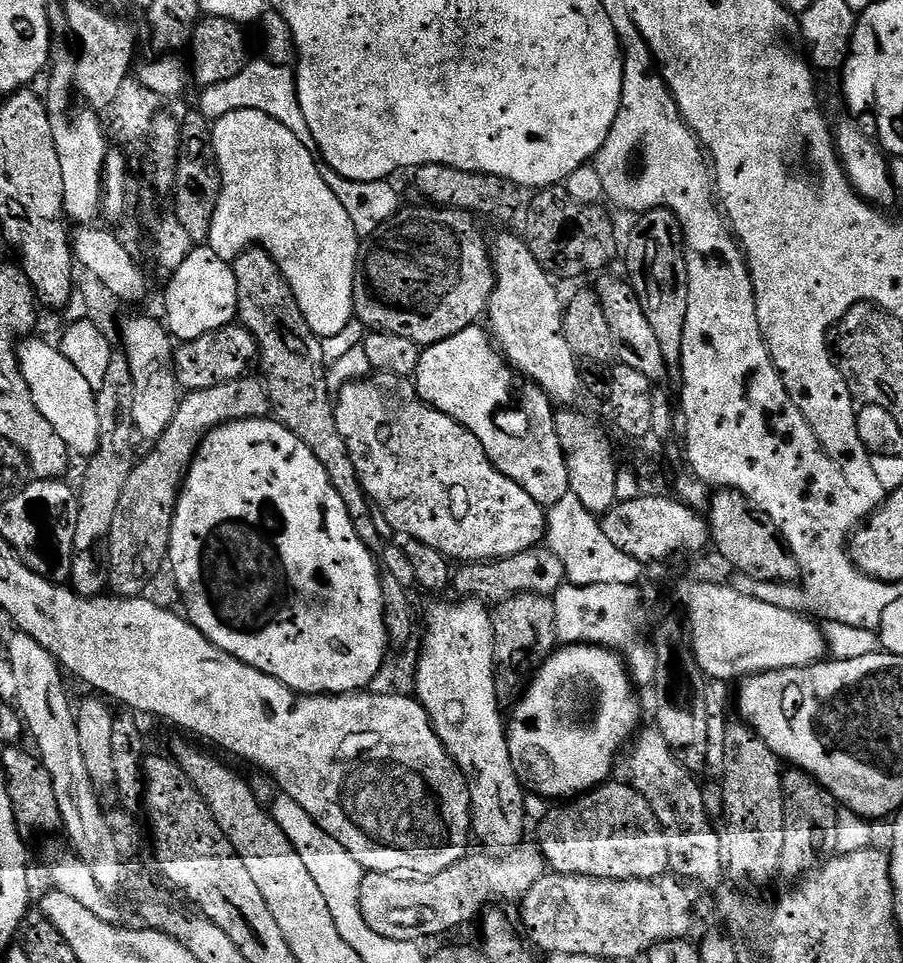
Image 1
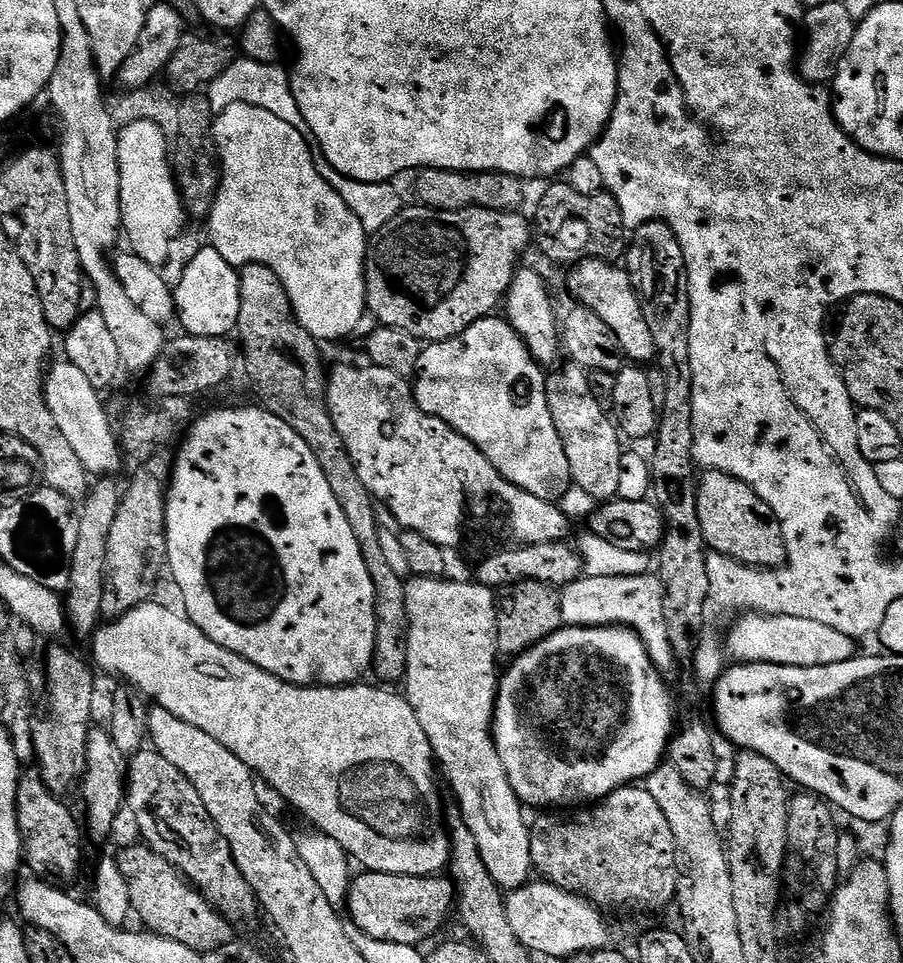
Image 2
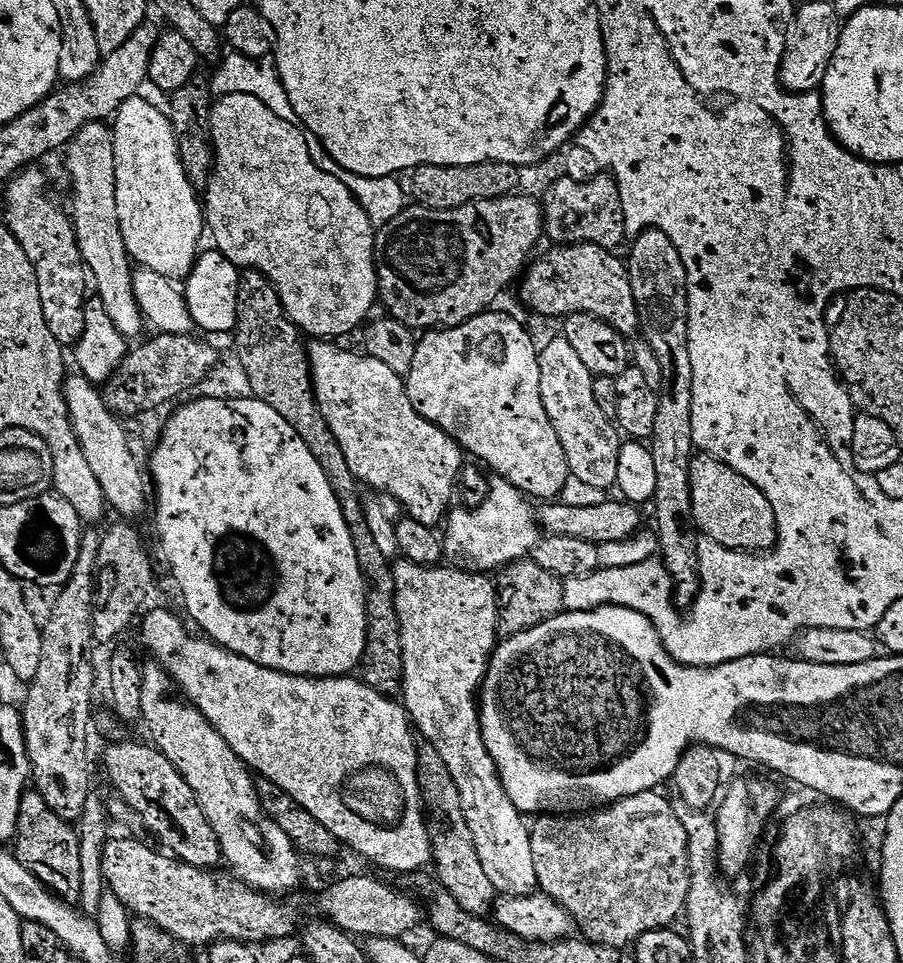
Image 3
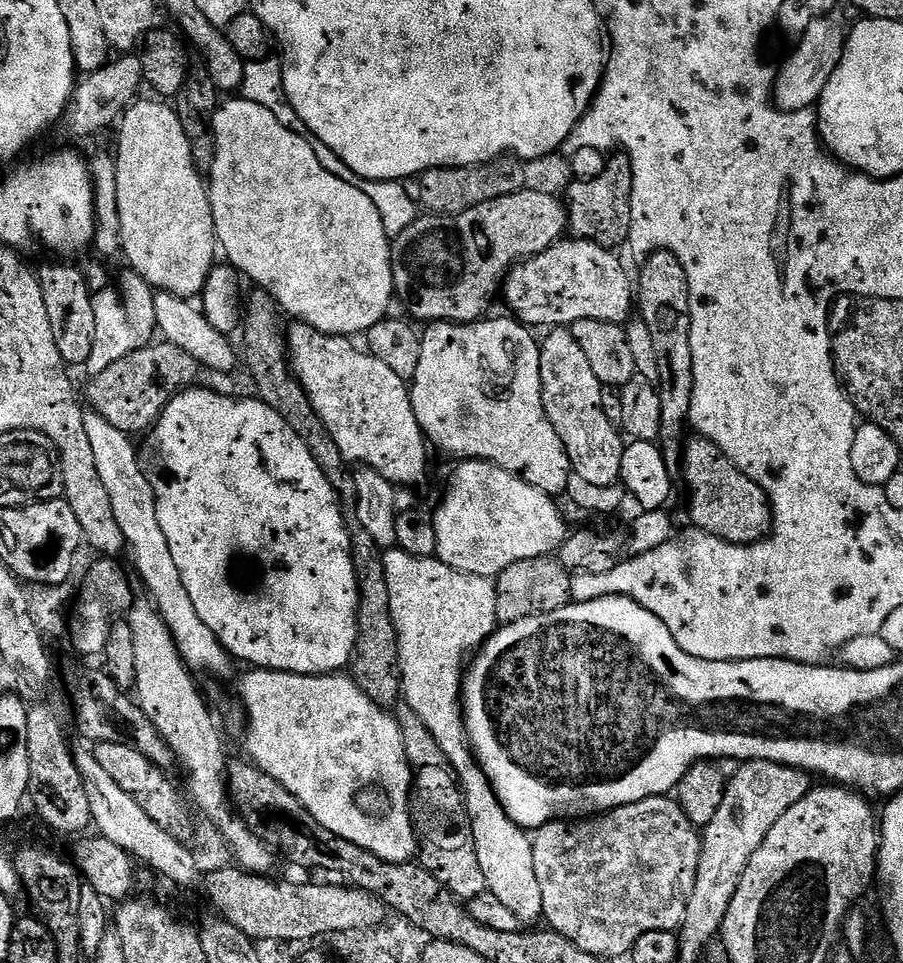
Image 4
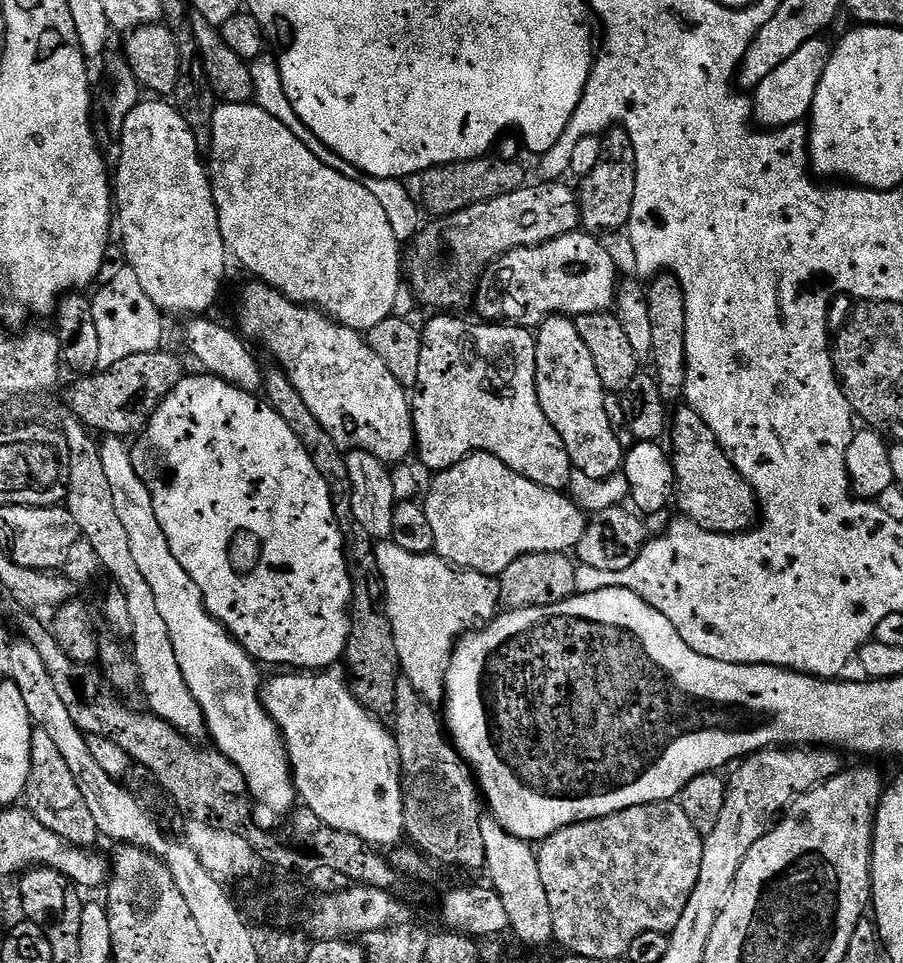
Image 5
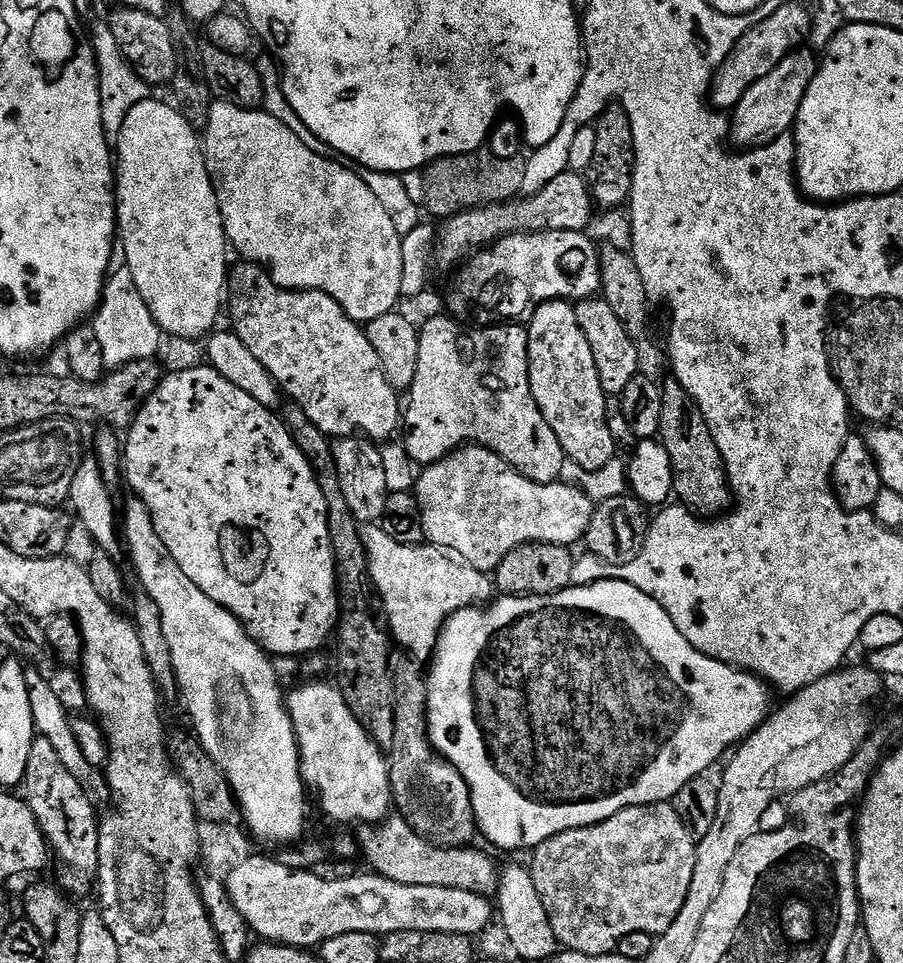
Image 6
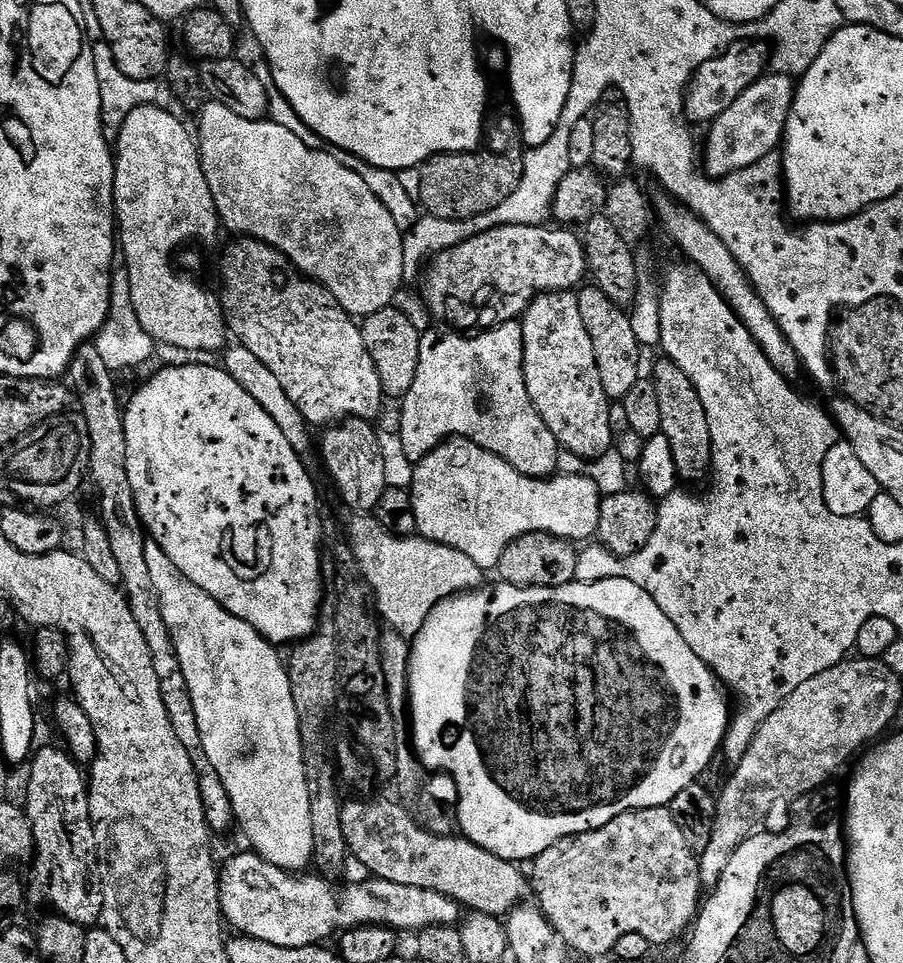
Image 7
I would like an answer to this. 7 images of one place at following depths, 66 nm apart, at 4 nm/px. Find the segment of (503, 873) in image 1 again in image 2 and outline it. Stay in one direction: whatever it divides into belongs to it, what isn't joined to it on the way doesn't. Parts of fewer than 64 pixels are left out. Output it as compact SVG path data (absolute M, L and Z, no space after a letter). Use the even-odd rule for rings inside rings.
M367 870L361 873L348 885L346 909L352 915L355 931L365 932L378 942L423 945L423 940L430 939L447 922L451 912L453 915L454 885L443 875L395 876Z

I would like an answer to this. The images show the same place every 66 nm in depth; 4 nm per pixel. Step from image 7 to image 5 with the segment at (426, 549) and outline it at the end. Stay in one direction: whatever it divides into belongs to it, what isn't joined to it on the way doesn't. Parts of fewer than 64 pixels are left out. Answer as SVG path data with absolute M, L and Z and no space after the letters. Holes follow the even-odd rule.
M391 542L377 543L376 557L380 578L384 581L384 607L394 634L394 650L398 650L403 679L410 681L414 690L418 690L427 703L439 705L444 694L444 673L448 667L448 657L451 656L454 645L465 634L473 631L478 622L493 619L501 607L497 585L491 576L457 568L435 554L410 554L410 550L402 550Z

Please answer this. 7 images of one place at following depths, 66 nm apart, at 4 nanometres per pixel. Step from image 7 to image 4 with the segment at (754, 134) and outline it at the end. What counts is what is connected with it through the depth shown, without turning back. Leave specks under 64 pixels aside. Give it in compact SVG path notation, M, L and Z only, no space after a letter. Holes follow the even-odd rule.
M832 18L815 20L798 38L796 49L788 56L788 61L775 73L772 86L772 98L782 112L797 112L803 108L815 109L820 102L822 90L826 90L826 82L830 82L830 74L834 74L836 63L844 53L846 39L845 29L840 29Z

